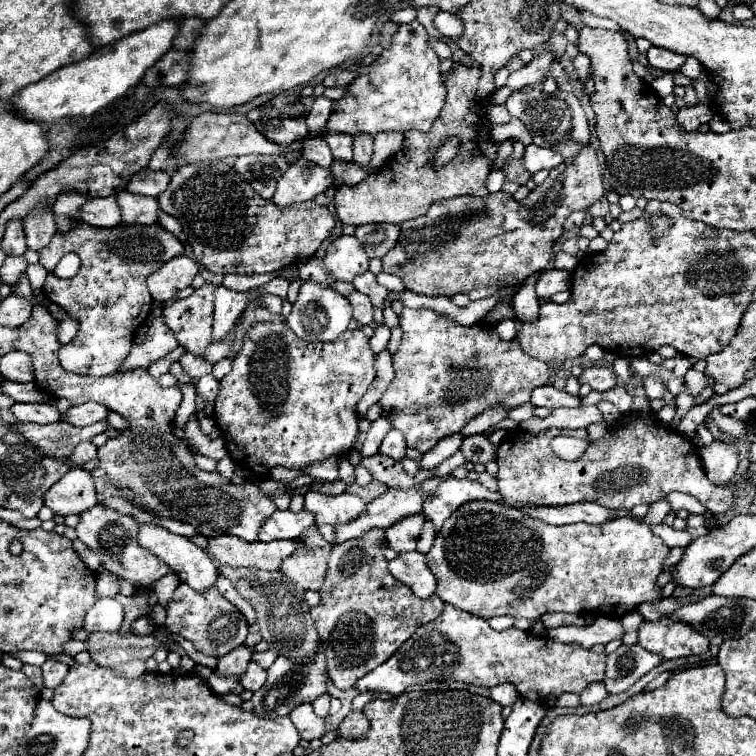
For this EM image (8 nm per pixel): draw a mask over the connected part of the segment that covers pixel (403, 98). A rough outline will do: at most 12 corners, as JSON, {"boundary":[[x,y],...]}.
{"boundary":[[418,21],[360,67],[320,135],[430,131],[440,59]]}

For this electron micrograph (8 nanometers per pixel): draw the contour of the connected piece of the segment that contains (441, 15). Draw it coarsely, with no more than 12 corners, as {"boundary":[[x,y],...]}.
{"boundary":[[438,11],[434,27],[448,41],[462,35],[454,13]]}

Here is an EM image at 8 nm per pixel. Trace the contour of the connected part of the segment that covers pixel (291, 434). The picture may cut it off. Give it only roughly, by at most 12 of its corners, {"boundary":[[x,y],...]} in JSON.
{"boundary":[[256,323],[220,381],[230,457],[268,477],[350,453],[360,329]]}

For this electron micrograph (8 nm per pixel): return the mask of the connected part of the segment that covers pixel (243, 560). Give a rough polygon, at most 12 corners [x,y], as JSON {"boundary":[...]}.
{"boundary":[[232,535],[208,539],[222,565],[278,571],[294,541],[248,543]]}

